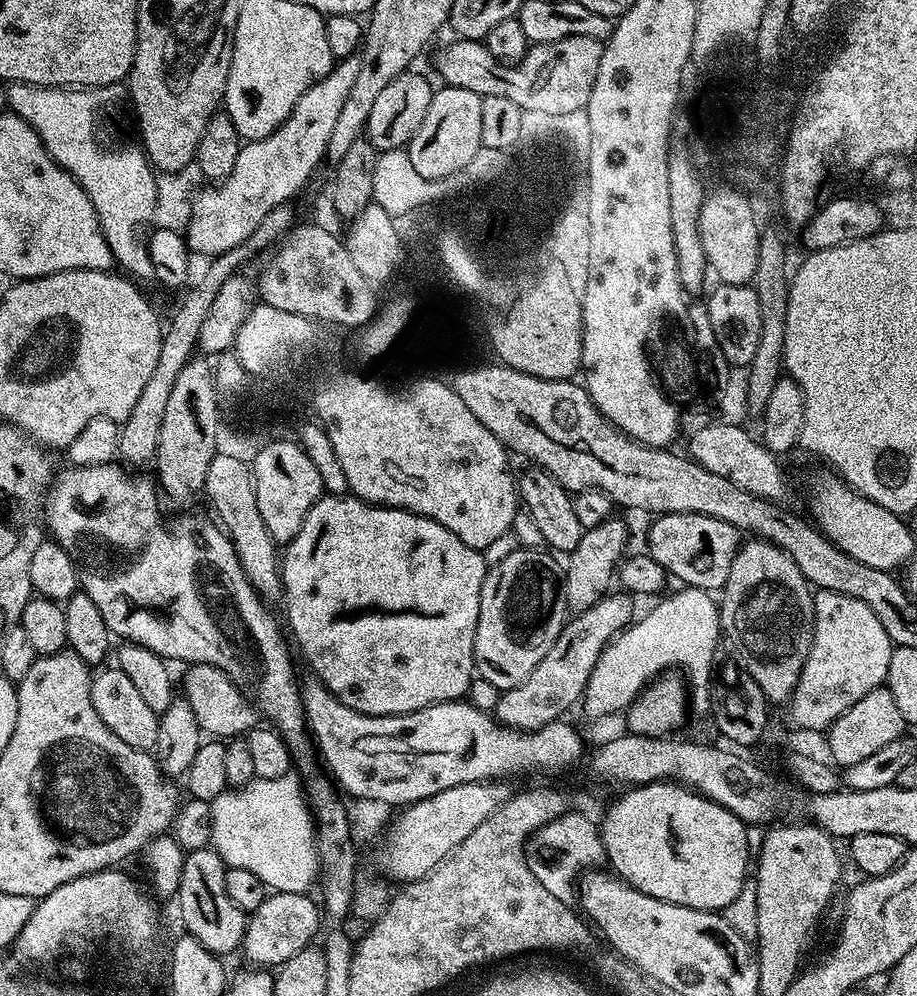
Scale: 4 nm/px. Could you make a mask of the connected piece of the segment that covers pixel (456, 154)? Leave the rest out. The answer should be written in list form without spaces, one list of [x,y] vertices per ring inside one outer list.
[[[447,86],[433,91],[432,101],[414,134],[414,138],[406,145],[411,165],[426,179],[442,179],[454,171],[462,169],[466,162],[474,158],[474,154],[482,145],[482,98],[474,94],[474,90],[462,90]]]

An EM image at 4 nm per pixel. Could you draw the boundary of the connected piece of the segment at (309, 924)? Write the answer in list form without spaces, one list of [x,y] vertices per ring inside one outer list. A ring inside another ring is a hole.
[[[272,892],[258,906],[256,912],[248,916],[248,928],[244,932],[242,953],[252,966],[279,966],[294,954],[313,943],[312,935],[322,928],[322,912],[309,897],[301,892]]]

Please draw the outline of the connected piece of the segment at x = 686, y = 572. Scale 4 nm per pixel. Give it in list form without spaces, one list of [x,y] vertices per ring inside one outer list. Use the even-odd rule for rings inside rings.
[[[666,512],[655,517],[648,532],[647,555],[664,568],[669,577],[677,576],[681,585],[705,590],[723,589],[728,580],[736,551],[742,543],[740,529],[730,522],[697,512]]]

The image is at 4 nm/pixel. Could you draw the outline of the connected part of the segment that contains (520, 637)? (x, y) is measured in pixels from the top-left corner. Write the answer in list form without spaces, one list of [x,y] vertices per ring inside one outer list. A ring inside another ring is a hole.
[[[521,546],[510,558],[489,567],[474,634],[474,668],[479,679],[501,690],[516,688],[530,678],[534,666],[560,637],[570,609],[564,601],[562,568],[555,559],[551,551]]]

